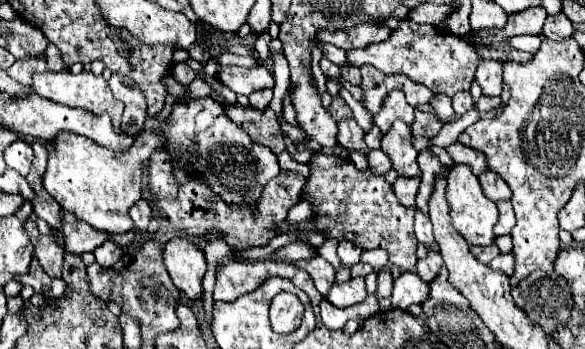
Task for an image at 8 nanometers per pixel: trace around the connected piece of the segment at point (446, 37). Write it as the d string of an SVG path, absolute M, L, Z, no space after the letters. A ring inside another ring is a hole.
M408 18L400 22L398 30L394 30L388 40L346 52L348 66L362 68L364 64L370 64L386 74L400 72L414 82L428 86L432 92L444 92L448 96L470 90L480 60L474 45L464 38L442 32L430 24L416 24Z

